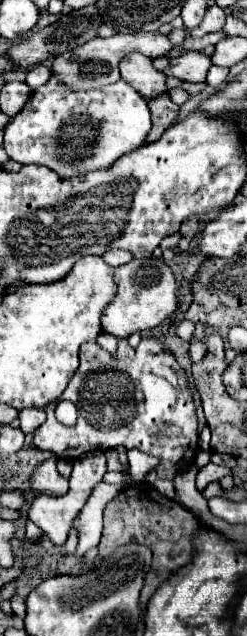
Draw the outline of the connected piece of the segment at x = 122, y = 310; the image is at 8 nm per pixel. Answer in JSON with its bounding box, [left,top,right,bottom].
[101,256,179,338]

